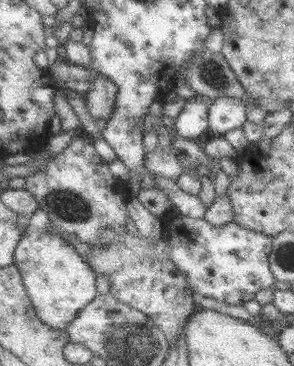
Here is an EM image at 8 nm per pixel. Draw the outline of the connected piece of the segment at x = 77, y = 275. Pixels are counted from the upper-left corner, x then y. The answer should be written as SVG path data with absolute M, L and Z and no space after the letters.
M38 210L37 214L30 218L30 226L27 234L19 244L16 251L16 262L27 282L38 314L43 321L56 330L69 330L69 327L79 317L98 295L98 276L89 261L74 248L62 235L56 235L50 231L51 215L46 210Z

